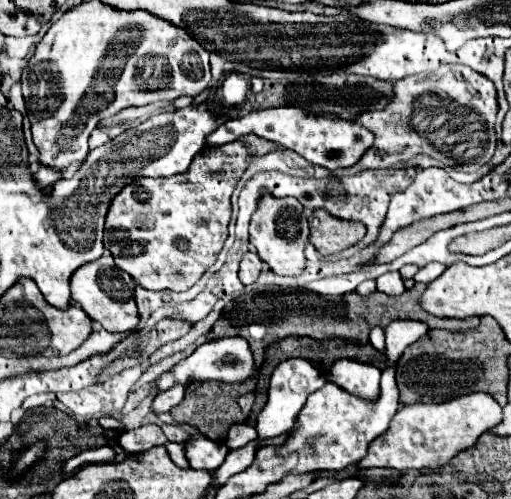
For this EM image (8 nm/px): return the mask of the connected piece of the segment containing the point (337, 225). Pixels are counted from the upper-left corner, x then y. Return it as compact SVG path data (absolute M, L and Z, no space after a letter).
M322 209L314 213L314 221L310 225L310 243L324 257L356 245L364 235L366 227L362 223L346 223Z

